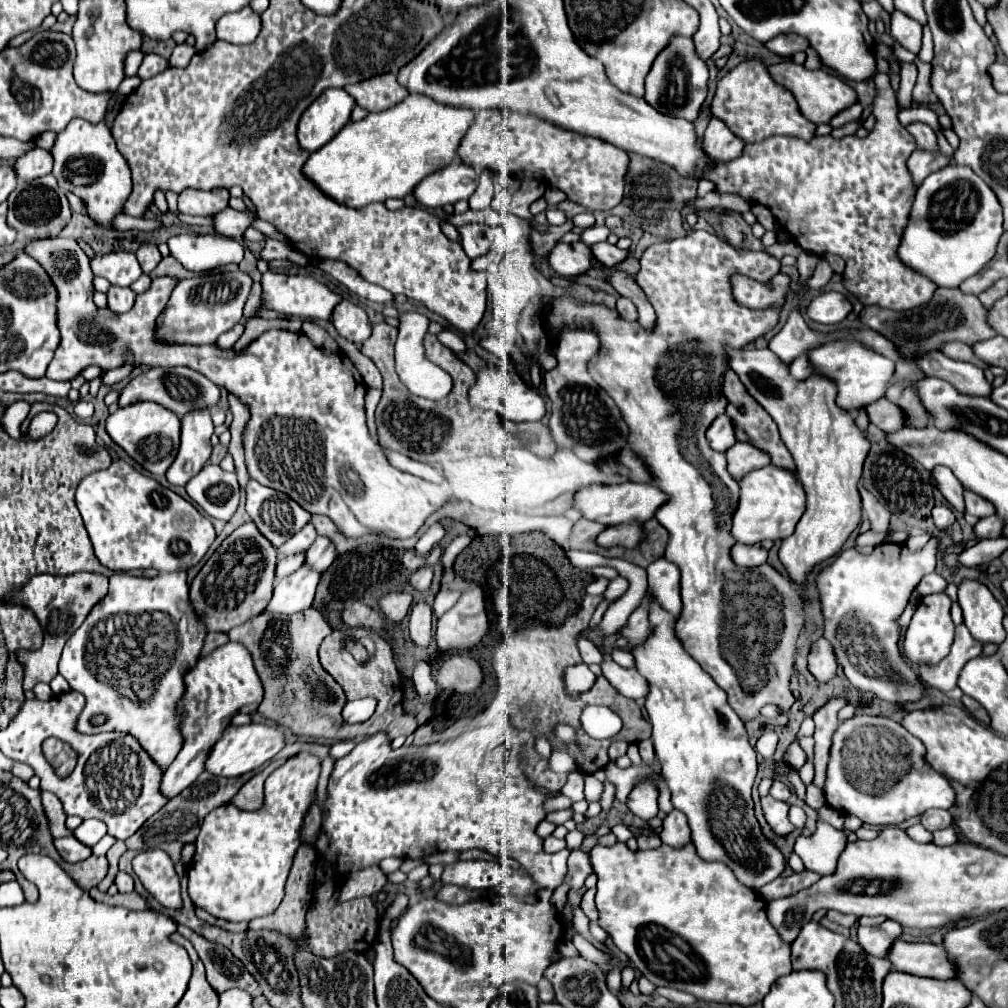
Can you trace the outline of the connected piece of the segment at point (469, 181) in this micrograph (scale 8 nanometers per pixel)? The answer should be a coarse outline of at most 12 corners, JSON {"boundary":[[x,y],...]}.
{"boundary":[[454,162],[414,188],[420,206],[440,210],[468,200],[474,168]]}

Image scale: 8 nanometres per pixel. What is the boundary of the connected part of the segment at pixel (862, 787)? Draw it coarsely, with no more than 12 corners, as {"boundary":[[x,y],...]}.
{"boundary":[[854,716],[832,736],[826,802],[894,826],[955,802],[924,744]]}

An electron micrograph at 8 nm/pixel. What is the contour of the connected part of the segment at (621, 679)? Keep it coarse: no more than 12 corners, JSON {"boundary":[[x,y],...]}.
{"boundary":[[602,662],[602,674],[626,698],[648,694],[636,668]]}

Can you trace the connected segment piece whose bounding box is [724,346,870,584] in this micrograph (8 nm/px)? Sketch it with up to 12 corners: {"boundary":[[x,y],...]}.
{"boundary":[[724,350],[778,424],[806,512],[778,556],[804,584],[860,524],[870,442],[832,380]]}

